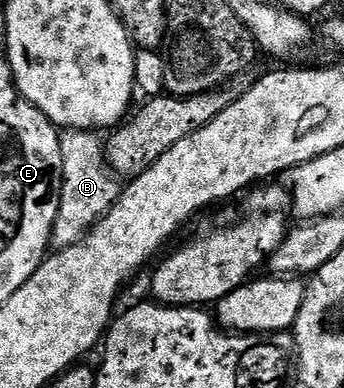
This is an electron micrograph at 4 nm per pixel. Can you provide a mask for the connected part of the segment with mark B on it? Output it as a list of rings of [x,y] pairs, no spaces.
[[[67,130],[62,135],[60,153],[62,154],[62,192],[60,193],[60,209],[56,213],[52,243],[55,248],[70,247],[78,243],[101,219],[112,209],[120,194],[120,179],[106,164],[106,153],[103,140],[97,139],[94,131]]]

